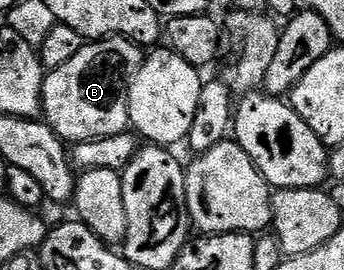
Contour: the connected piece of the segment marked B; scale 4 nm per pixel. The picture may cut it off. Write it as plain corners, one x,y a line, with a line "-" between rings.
123,36
86,42
62,66
51,69
44,77
42,119
61,140
69,145
110,138
129,131
128,91
136,71
144,65
141,45

